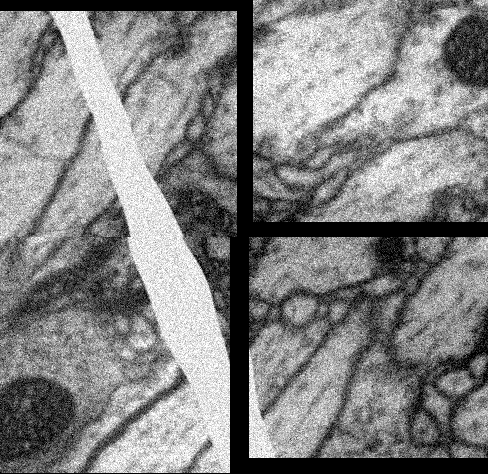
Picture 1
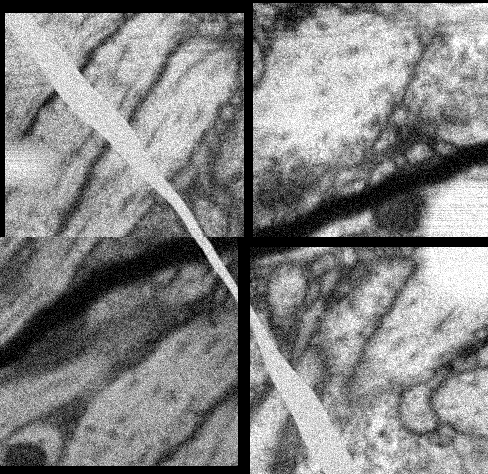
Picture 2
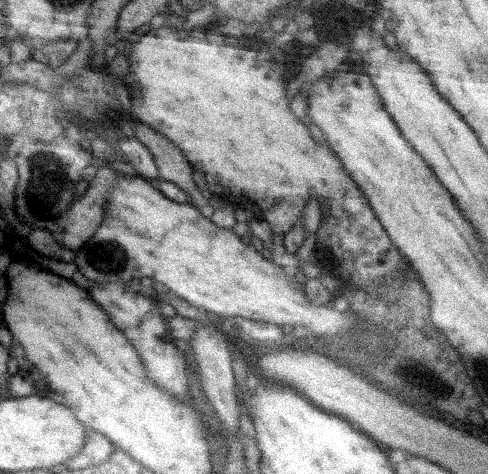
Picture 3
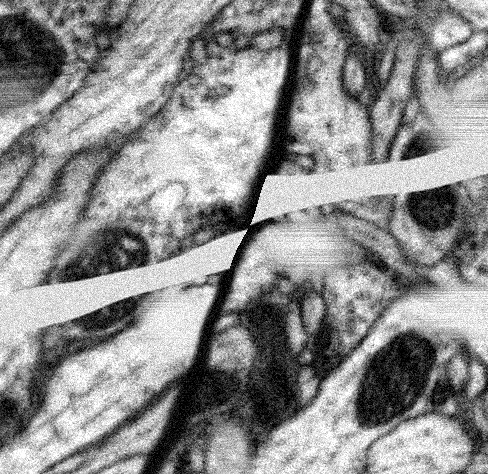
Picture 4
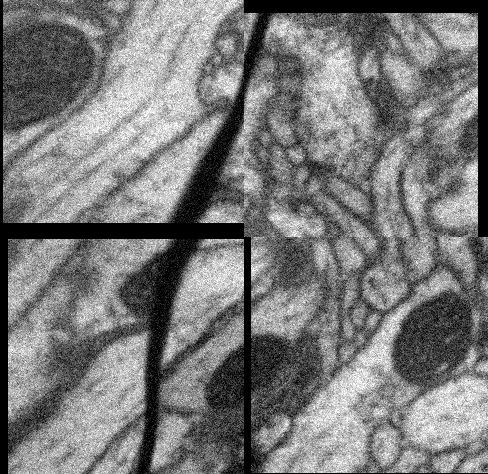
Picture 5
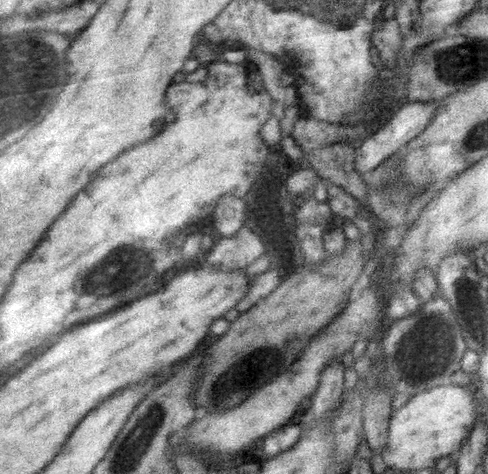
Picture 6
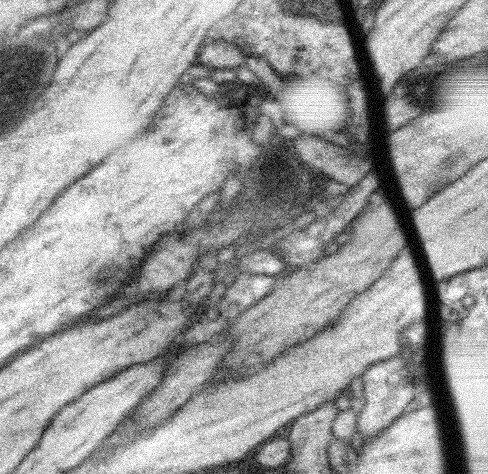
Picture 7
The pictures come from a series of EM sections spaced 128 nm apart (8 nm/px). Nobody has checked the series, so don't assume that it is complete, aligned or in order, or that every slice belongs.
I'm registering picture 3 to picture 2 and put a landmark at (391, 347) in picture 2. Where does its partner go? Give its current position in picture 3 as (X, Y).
(112, 379)

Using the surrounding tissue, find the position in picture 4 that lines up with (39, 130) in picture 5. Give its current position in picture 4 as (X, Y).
(10, 127)

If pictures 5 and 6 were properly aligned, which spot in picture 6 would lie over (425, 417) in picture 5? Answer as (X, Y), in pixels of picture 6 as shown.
(417, 425)

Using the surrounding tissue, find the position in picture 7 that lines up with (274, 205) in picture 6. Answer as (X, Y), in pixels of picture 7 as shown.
(286, 213)

